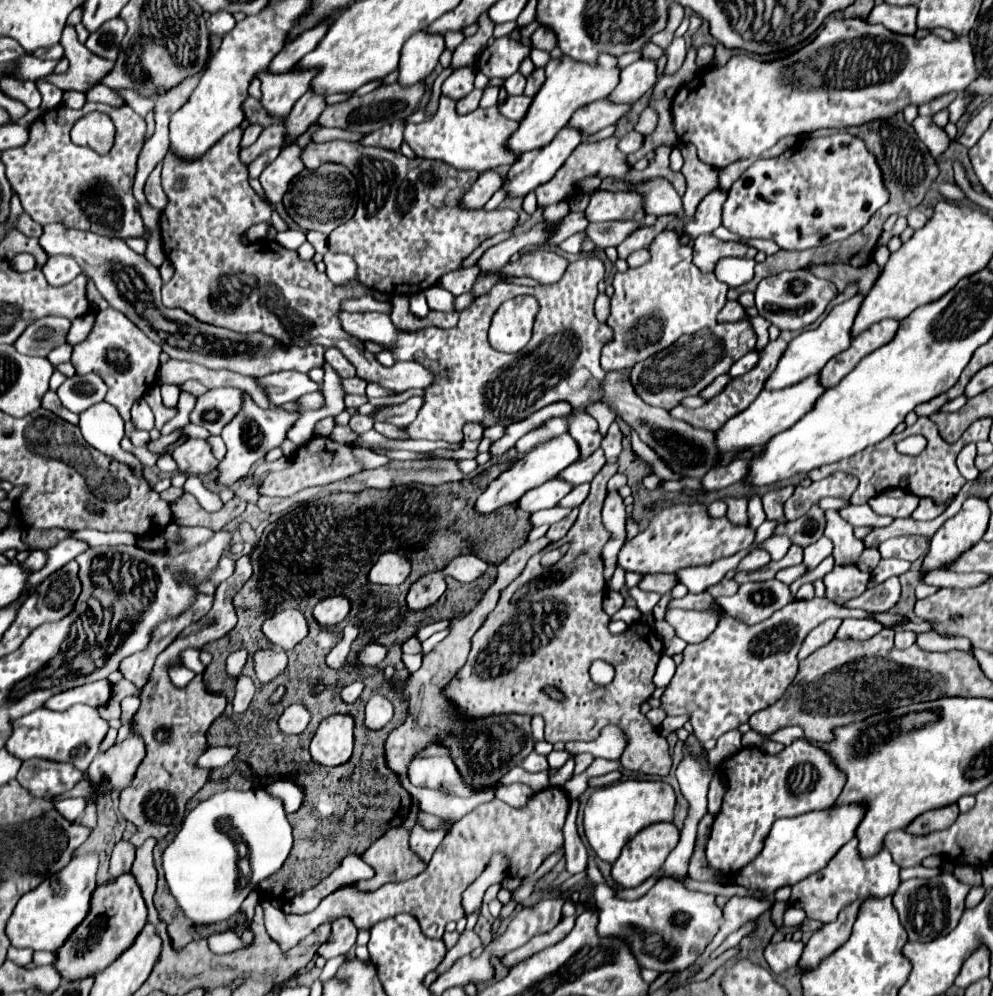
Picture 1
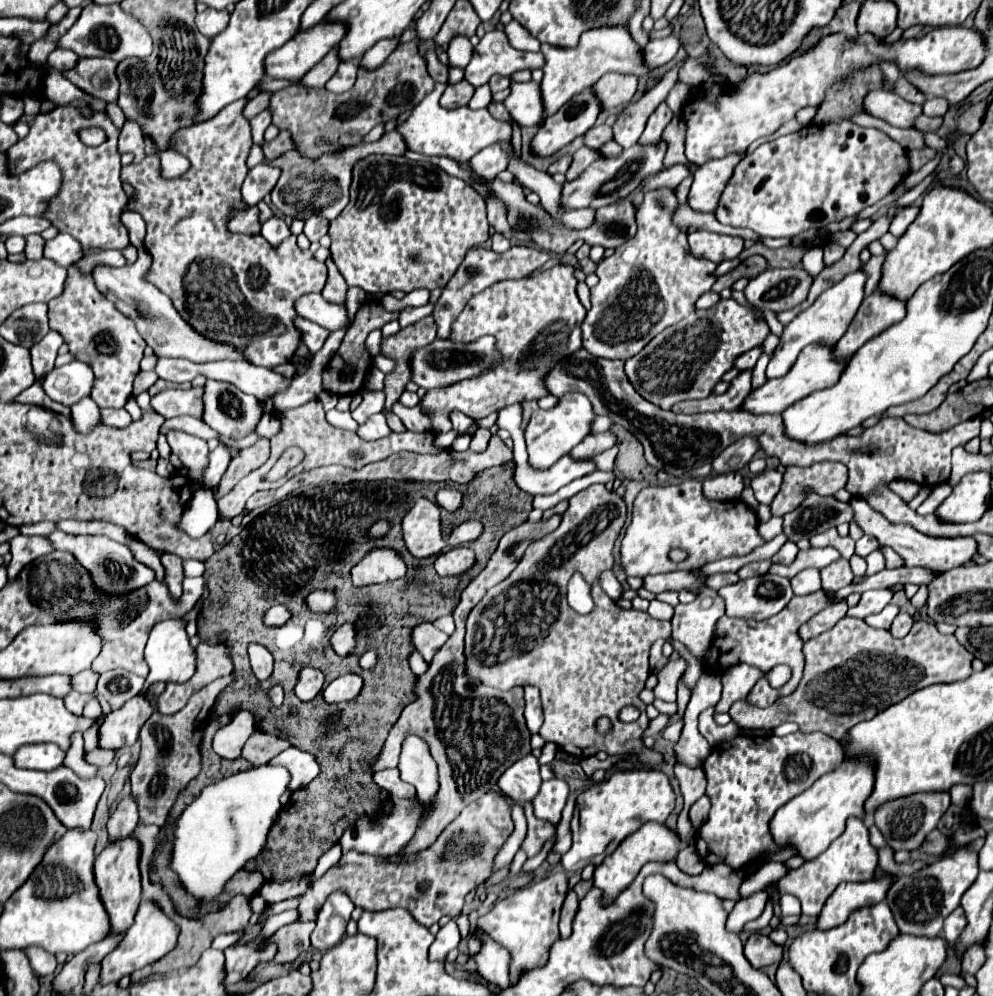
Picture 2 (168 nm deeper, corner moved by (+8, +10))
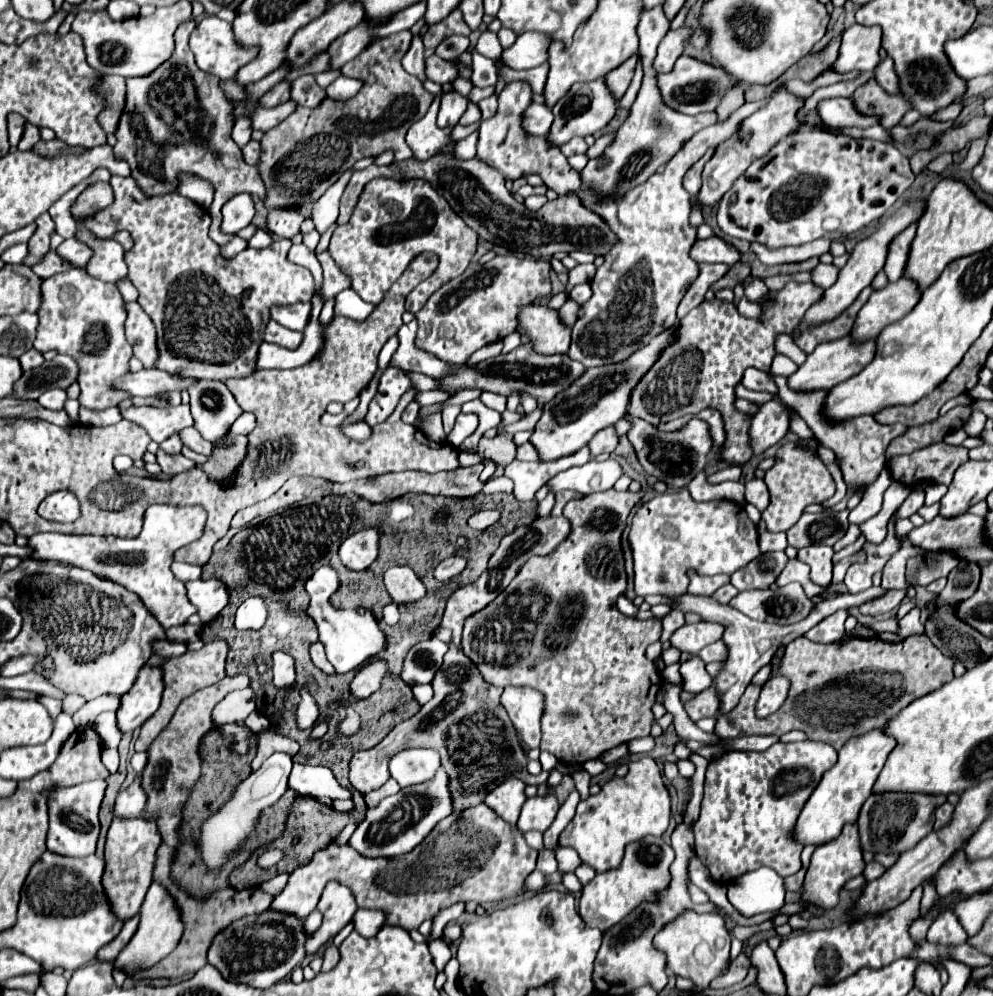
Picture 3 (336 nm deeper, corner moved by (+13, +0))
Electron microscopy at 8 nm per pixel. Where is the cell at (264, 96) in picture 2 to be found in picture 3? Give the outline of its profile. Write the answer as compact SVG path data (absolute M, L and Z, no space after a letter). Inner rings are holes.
M282 80L282 82L278 82L270 92L266 92L266 94L262 96L260 104L262 104L264 108L274 108L274 106L278 106L278 104L282 104L282 102L288 102L288 100L290 100L290 80Z

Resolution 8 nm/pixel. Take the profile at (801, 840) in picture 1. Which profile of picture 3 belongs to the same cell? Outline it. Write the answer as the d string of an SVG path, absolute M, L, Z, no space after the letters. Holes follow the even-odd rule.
M874 728L870 732L864 732L860 736L852 736L846 746L838 752L838 762L822 776L820 784L808 798L806 806L802 808L796 824L796 840L802 842L804 846L814 844L820 846L832 838L836 838L842 830L844 824L856 822L858 812L866 798L872 794L872 786L888 758L888 754L894 750L896 740L888 736L882 728Z

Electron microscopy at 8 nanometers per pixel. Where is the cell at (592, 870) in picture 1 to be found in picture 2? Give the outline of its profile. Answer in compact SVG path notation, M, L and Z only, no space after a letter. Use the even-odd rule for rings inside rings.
M553 778L549 782L543 782L539 794L533 798L535 816L559 824L567 796L569 796L569 786L565 780Z

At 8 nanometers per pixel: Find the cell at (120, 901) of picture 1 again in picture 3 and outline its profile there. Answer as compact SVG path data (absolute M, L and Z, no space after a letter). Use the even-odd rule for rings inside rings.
M114 818L106 836L106 872L102 884L112 910L120 920L128 920L138 914L148 886L152 884L156 850L162 844L154 818Z

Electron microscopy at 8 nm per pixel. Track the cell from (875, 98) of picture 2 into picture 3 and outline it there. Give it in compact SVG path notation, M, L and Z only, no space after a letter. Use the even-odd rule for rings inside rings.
M850 98L822 100L818 104L818 114L830 126L858 126L858 128L868 128L868 126L878 124L878 120L874 120L870 116L858 114L856 108L854 108L854 102Z

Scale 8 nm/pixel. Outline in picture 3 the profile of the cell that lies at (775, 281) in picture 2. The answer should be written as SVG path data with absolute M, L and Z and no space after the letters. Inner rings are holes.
M754 278L748 286L746 286L746 298L750 300L750 302L756 302L756 304L764 304L764 296L768 294L768 286L762 282L762 280L758 280L758 278Z

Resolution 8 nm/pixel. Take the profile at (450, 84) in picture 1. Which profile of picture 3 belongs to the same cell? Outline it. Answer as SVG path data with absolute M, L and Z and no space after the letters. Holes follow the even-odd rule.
M416 34L412 38L412 44L410 44L408 52L402 56L402 66L412 76L416 76L420 80L426 80L426 76L424 76L424 46L422 46L420 34Z

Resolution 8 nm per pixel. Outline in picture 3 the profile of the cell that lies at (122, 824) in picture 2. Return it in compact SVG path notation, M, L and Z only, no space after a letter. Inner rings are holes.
M138 774L134 778L134 782L130 782L116 798L116 808L114 814L122 816L122 818L136 818L138 814L142 814L146 806L146 792L142 788L142 776Z

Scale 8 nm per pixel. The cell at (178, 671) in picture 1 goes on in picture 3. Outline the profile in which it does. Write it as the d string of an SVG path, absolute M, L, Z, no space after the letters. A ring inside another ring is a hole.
M162 640L162 642L154 642L154 648L152 648L158 656L162 658L174 658L174 656L180 656L186 652L186 644L180 644L180 642L168 642L168 640Z

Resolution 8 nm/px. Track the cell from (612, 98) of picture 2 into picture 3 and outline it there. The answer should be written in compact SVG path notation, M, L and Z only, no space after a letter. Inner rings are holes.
M638 54L630 56L630 60L622 62L620 68L614 68L614 72L608 72L608 74L606 74L606 84L608 84L608 88L612 90L612 94L614 94L616 98L622 98L622 96L624 96L630 80L632 80L632 76L634 76L636 62L638 62Z

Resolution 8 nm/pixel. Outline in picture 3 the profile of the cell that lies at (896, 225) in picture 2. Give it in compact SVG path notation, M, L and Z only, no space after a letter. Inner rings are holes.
M912 224L910 228L906 228L906 230L890 244L888 258L886 258L886 264L884 264L884 274L886 274L888 282L896 282L896 280L904 274L904 268L906 268L906 262L908 262L910 244L912 244L914 236L916 236L916 226Z

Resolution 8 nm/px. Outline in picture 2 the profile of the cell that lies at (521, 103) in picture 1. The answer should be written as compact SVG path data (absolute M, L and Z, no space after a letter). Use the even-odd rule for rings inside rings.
M533 80L525 84L513 84L511 94L505 98L503 104L519 126L537 126L541 122L543 102L539 84Z

